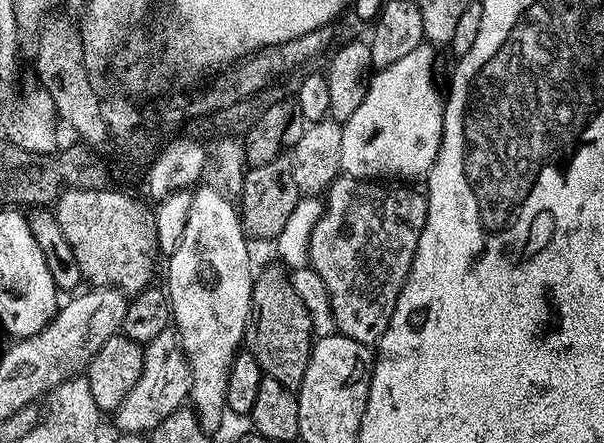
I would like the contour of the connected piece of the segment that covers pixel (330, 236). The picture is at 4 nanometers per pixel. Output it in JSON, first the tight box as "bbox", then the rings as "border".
{"bbox":[309,175,427,347],"border":[[[340,175],[325,194],[323,214],[313,227],[309,265],[327,287],[331,299],[332,319],[342,336],[368,347],[385,335],[389,319],[397,307],[405,279],[411,270],[413,255],[427,222],[427,199],[411,189],[390,189],[390,184],[375,179]]]}

